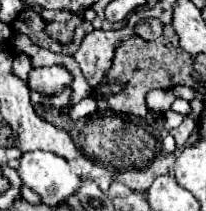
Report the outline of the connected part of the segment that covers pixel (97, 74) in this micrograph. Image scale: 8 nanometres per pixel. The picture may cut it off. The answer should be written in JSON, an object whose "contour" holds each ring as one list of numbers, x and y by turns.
{"contour":[[95,29,83,39,81,47,73,55,83,71,83,77,93,89,99,89,103,93,117,93,123,89,123,85,101,85,103,75,113,61,115,41,123,41,123,39,125,39,125,29,121,31]]}

